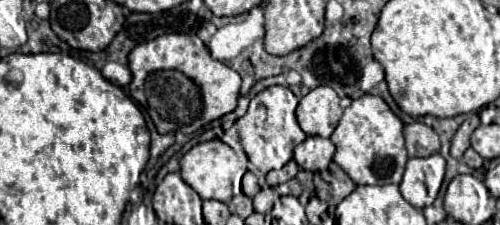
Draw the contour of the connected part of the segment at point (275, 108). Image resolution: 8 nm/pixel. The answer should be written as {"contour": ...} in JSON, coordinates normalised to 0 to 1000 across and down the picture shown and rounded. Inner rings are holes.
{"contour":[[[564,378],[536,387],[504,431],[492,511],[484,511],[464,564],[452,578],[452,591],[460,596],[460,631],[452,644],[464,653],[464,671],[472,680],[476,716],[492,742],[492,760],[530,782],[528,769],[544,751],[564,751],[584,707],[584,662],[612,618],[612,591],[600,573],[588,511],[592,467],[596,440],[576,387]]]}

